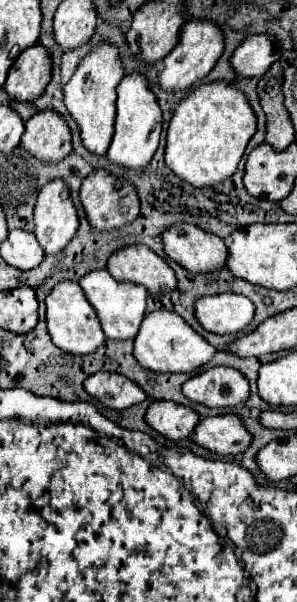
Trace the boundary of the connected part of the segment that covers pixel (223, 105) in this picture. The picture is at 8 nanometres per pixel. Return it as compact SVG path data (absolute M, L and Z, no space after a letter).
M224 80L202 84L174 110L166 136L166 164L176 176L198 188L214 186L236 172L256 126L256 114L240 88Z

